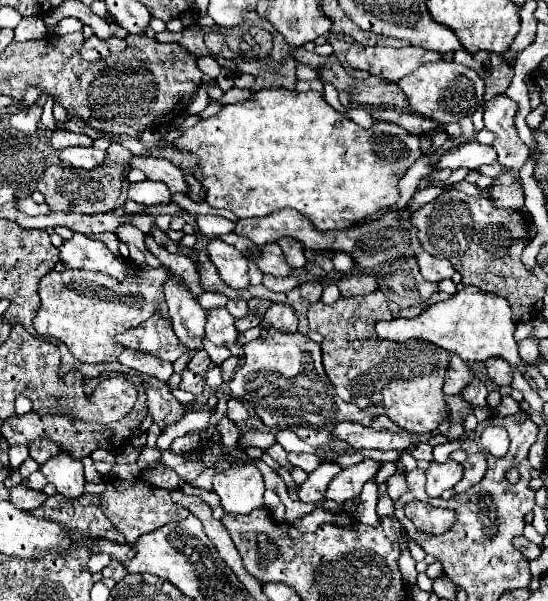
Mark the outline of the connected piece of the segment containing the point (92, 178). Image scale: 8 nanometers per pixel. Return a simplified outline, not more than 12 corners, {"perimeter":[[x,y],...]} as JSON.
{"perimeter":[[130,151],[76,169],[58,161],[44,177],[50,211],[110,213],[124,205]]}

